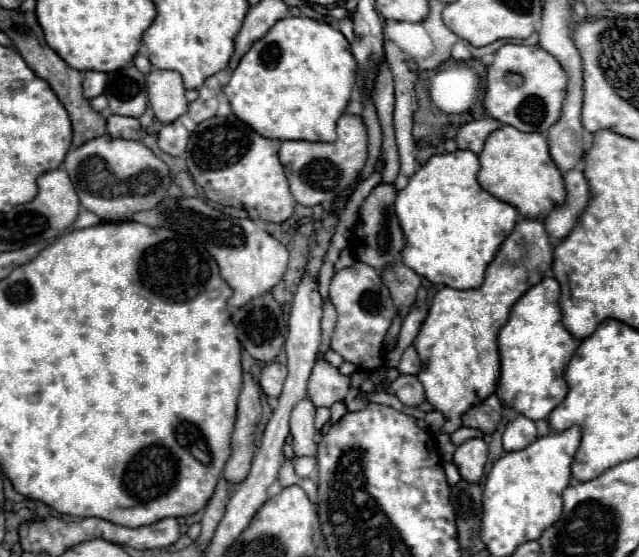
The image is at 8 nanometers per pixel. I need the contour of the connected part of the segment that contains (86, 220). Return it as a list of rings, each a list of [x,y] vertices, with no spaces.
[[[82,210],[82,212],[78,214],[78,218],[76,218],[76,222],[70,226],[70,230],[88,228],[88,226],[96,226],[96,224],[100,224],[100,222],[102,222],[102,218],[100,218],[100,216],[96,216],[96,214],[88,212],[88,210]]]

